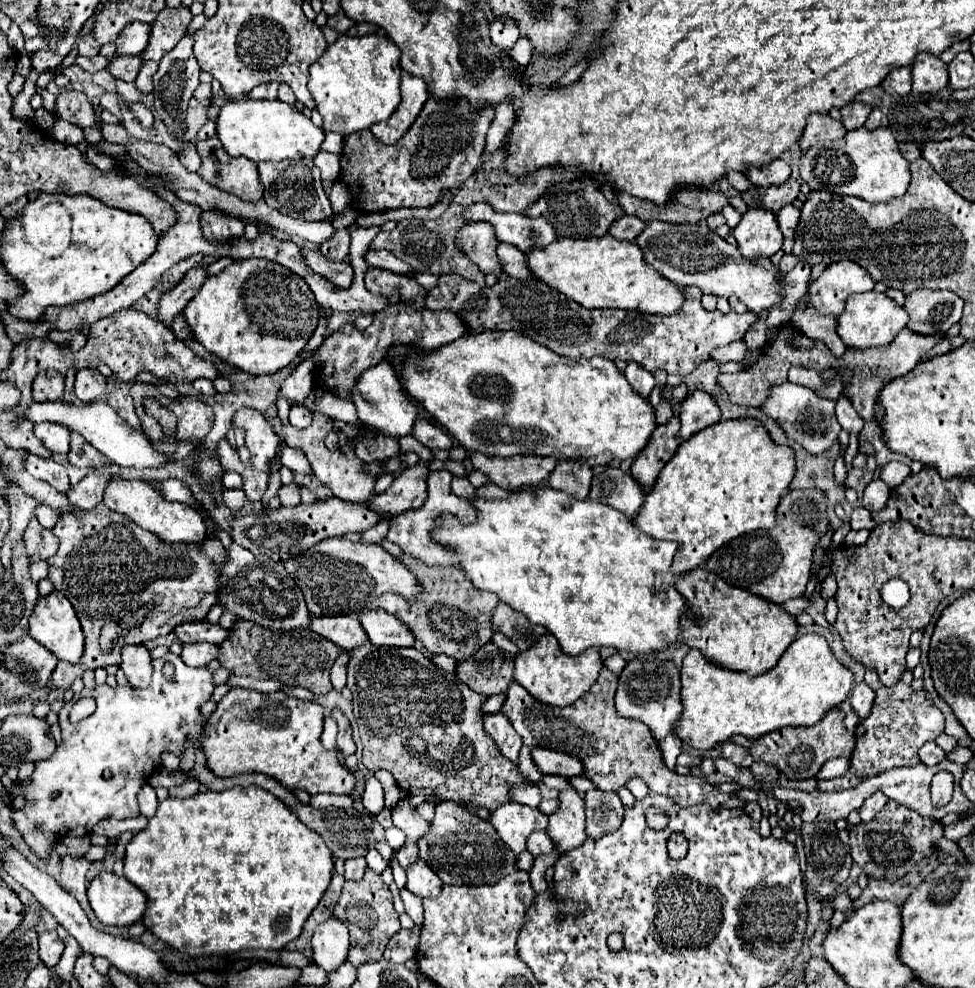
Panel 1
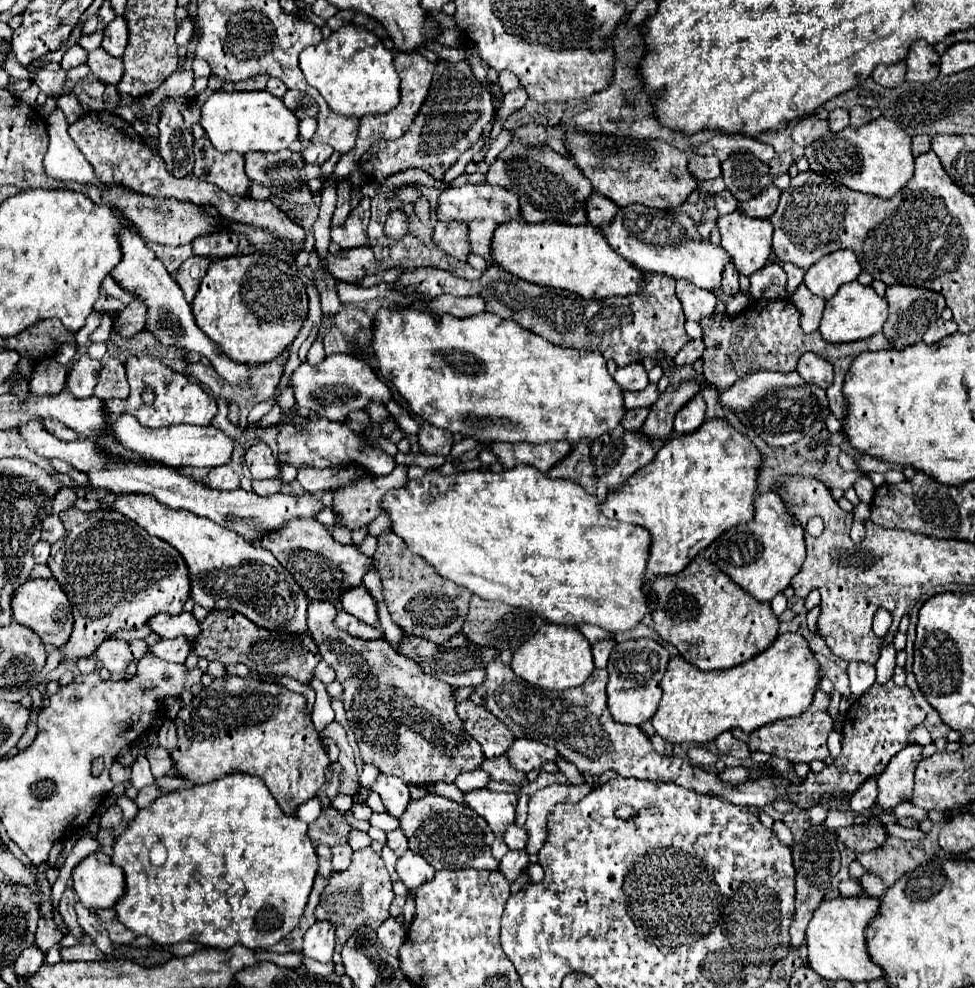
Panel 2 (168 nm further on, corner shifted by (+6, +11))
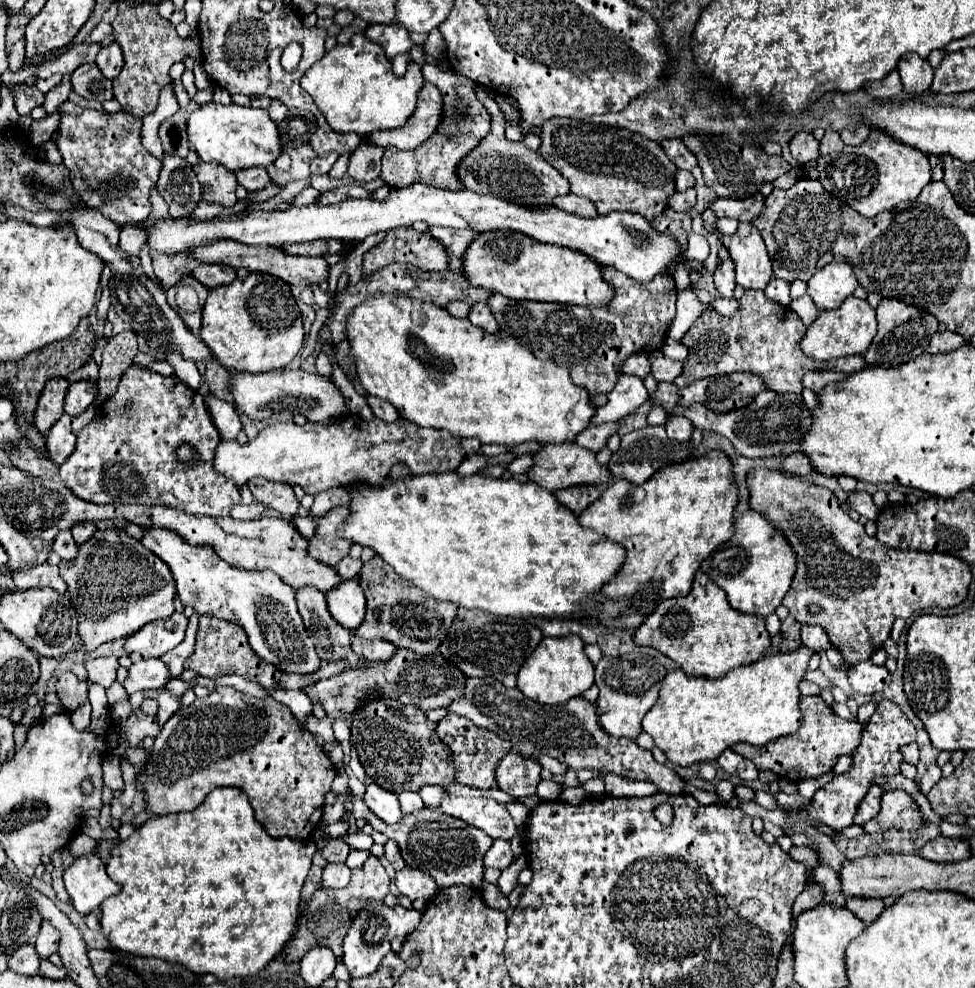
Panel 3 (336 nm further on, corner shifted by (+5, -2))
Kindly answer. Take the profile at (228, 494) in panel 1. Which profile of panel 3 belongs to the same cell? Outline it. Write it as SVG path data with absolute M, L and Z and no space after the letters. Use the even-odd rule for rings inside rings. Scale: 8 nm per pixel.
M129 367L119 381L117 393L97 407L93 421L87 423L77 435L75 451L59 467L59 473L65 485L79 499L85 499L89 503L167 505L189 511L191 515L227 517L231 507L241 503L241 495L233 479L225 479L225 475L217 475L217 471L213 471L213 451L217 449L219 441L219 433L205 407L205 401L195 389L185 385L175 375L163 377L147 369ZM181 445L189 445L197 451L199 459L193 465L184 464L177 458L177 447Z

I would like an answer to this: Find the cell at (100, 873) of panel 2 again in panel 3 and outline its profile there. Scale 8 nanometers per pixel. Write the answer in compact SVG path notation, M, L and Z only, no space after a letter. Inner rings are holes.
M95 853L81 855L63 873L67 893L71 903L81 915L89 915L99 909L99 905L119 893L119 885L105 873L103 861Z

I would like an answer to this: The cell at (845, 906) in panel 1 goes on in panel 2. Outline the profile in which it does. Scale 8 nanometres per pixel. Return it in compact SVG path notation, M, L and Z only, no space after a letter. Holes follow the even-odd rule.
M848 878L848 880L842 880L840 882L840 886L838 886L838 890L840 890L840 896L860 896L862 894L862 888L860 888L860 884L856 882L856 880L852 880L852 878Z

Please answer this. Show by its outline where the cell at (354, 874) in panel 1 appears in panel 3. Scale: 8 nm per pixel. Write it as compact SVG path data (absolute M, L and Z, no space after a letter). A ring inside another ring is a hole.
M329 863L323 869L321 877L321 887L325 889L341 889L349 883L349 867L345 863Z

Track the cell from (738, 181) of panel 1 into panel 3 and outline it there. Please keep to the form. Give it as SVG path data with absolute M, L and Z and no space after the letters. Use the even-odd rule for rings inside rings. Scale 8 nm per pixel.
M677 171L675 175L675 191L687 191L695 187L695 177L689 171Z

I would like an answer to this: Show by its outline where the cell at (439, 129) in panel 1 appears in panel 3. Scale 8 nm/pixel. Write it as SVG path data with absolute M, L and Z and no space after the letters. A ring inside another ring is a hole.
M423 63L421 67L423 77L431 81L443 95L443 123L433 137L429 137L421 147L415 151L401 151L395 147L387 147L383 155L383 171L381 181L393 187L405 187L413 183L425 183L439 189L463 189L461 181L457 179L457 165L459 161L489 133L491 129L491 115L489 111L477 101L475 97L475 83L455 71L441 71L435 65Z

